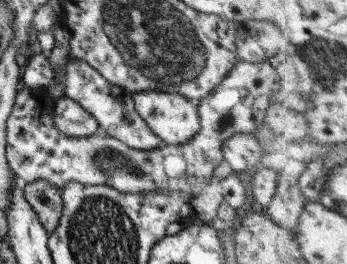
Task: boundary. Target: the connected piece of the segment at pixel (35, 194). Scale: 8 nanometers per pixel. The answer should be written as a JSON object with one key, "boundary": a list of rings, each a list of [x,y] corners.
{"boundary":[[[36,180],[23,183],[23,192],[43,227],[49,234],[53,233],[59,225],[64,207],[60,190],[47,181]]]}

